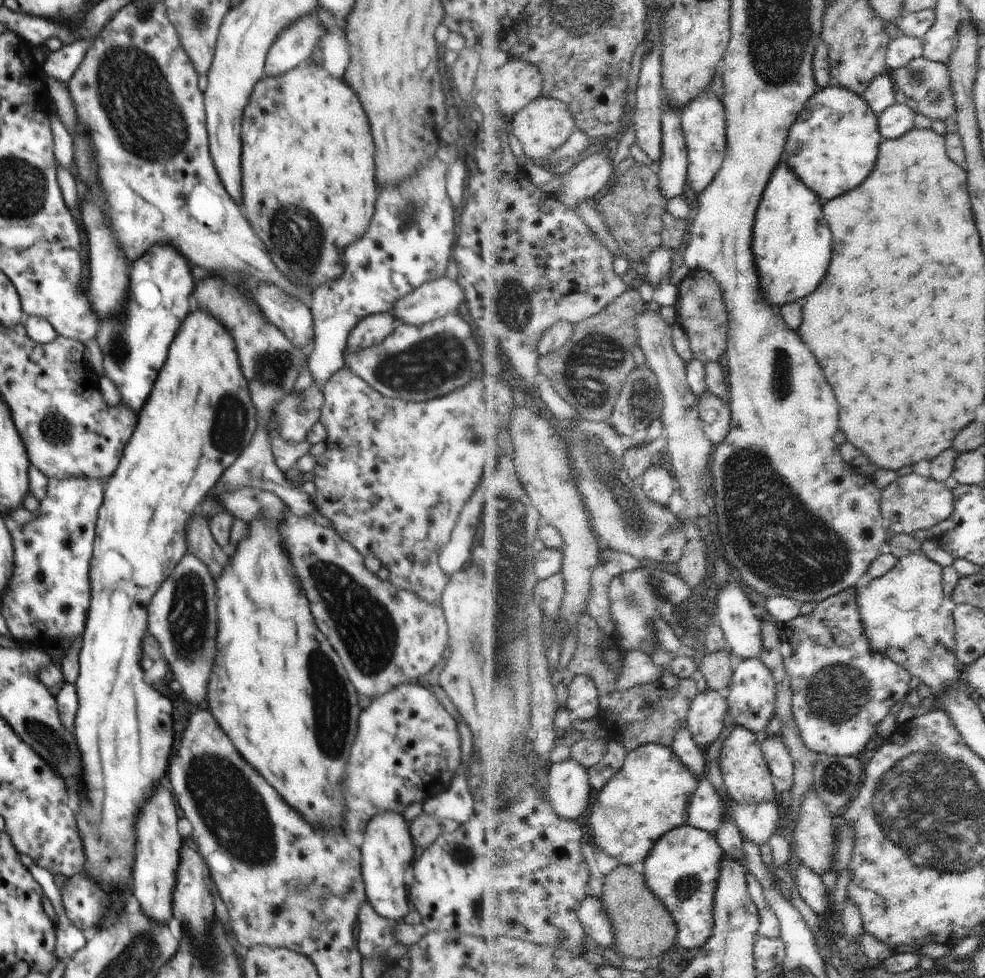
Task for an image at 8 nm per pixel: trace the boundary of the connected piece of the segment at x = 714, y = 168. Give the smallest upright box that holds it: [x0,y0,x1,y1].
[683,89,729,198]

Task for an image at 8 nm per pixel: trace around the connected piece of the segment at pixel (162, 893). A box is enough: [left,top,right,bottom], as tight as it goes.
[131,783,183,924]

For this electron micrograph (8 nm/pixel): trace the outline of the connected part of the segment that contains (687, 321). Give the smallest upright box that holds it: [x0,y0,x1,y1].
[678,271,731,364]

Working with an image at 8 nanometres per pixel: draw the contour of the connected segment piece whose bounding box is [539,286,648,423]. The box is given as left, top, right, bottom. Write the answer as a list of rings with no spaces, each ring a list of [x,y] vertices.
[[[636,286],[626,291],[620,298],[617,298],[606,310],[600,314],[578,323],[575,328],[575,335],[572,340],[556,352],[548,356],[541,356],[539,365],[541,372],[552,380],[554,386],[562,396],[581,412],[581,416],[591,420],[611,421],[620,397],[623,396],[624,387],[627,385],[631,374],[638,368],[636,364],[636,346],[641,341],[639,329],[639,318],[647,310],[648,303],[644,301],[642,292]]]

